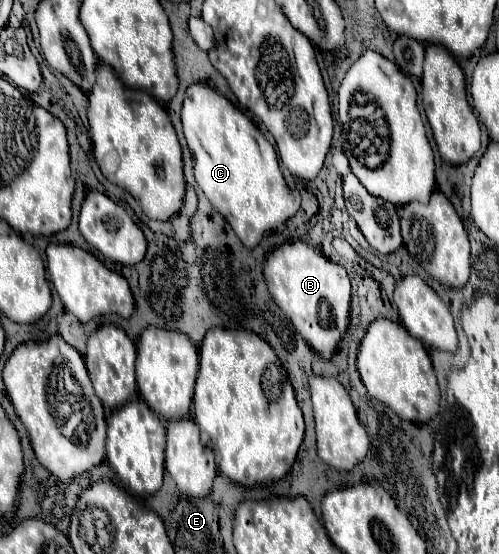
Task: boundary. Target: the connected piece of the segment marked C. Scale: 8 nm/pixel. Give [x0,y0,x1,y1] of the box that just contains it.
[181,83,299,247]

